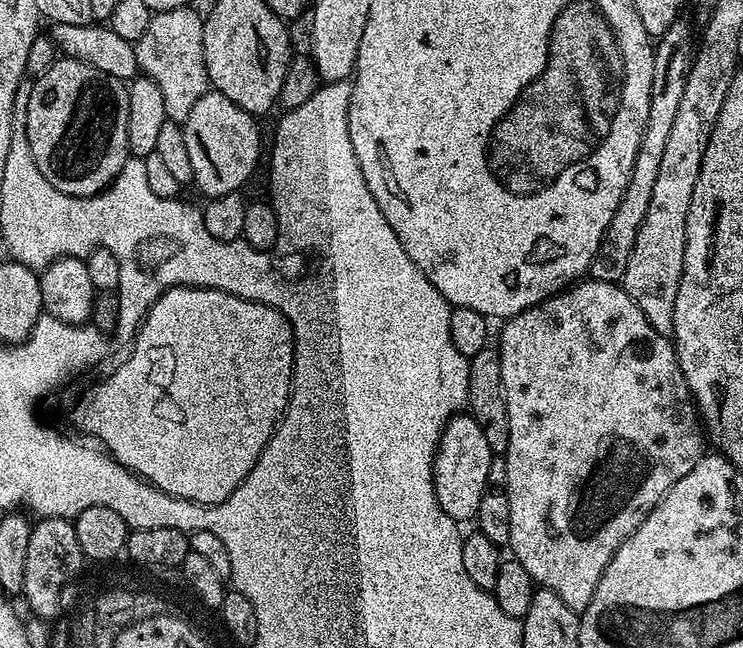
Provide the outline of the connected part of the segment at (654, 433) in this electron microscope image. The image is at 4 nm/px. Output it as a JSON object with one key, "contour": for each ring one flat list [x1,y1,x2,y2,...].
{"contour":[[591,278,585,279,583,282,577,282,565,288,564,291,556,293,555,296,549,296,547,300,535,304,525,312,518,313,517,316,507,317,503,324,504,329,500,332,498,351,502,362,502,390,506,398,506,414,510,418,510,446,502,454,506,462,506,482,503,491,507,492,510,498,510,538,507,547,512,548,511,555,518,562,522,562,523,568,530,573,530,578,536,585,554,590,554,594,558,594,558,598,562,598,562,602,566,602,566,606,570,606,570,610,574,610,579,614,586,610,586,606,590,606,590,602,594,598,594,590,598,586,610,558,614,558,618,546,622,546,622,542,626,542,626,538,630,538,630,534,634,534,634,530,638,530,638,526,642,526,642,522,648,517,655,504,664,497,666,490,670,490,670,486,674,486,674,482,678,482,678,478,686,478,686,474,690,474,690,470,694,470,696,463,705,456,706,432,702,427,701,417,698,415,696,401,693,400,691,392,688,391,688,383,680,369,680,363,676,357,675,343,658,330,654,330,654,326,650,326,650,322,646,322,646,314,642,314,642,310,638,310,634,298,630,298,630,294,626,294,626,290,620,284,611,284,610,282,602,282]]}

